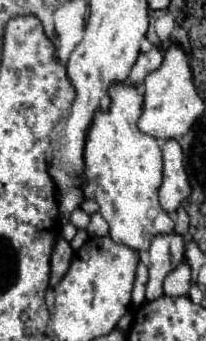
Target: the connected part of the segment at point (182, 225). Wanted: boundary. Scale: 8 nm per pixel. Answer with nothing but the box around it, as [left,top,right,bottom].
[175,206,189,236]

